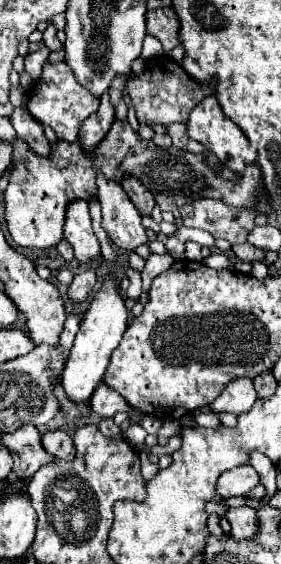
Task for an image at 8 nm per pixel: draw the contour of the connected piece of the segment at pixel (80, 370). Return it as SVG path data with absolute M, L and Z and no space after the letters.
M107 277L99 293L95 295L95 301L91 301L89 311L85 313L81 321L81 329L75 337L75 343L71 347L69 359L65 363L63 375L61 375L61 385L69 397L69 401L75 403L85 403L91 399L95 387L103 381L103 373L109 365L113 349L119 345L123 333L127 329L127 309L121 297L121 291L115 283L113 277Z

